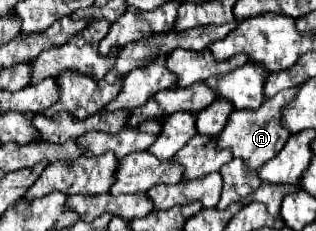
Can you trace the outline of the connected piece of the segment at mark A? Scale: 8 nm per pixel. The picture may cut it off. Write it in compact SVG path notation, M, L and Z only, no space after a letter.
M285 89L281 93L277 93L275 97L267 99L257 111L233 111L229 115L229 121L223 129L223 133L217 137L217 149L231 149L233 157L243 159L247 169L257 171L263 163L267 163L269 159L273 159L285 145L285 141L289 139L289 131L281 127L279 123L279 111L281 107L285 107L287 101L291 101L291 97L297 93L297 89Z

